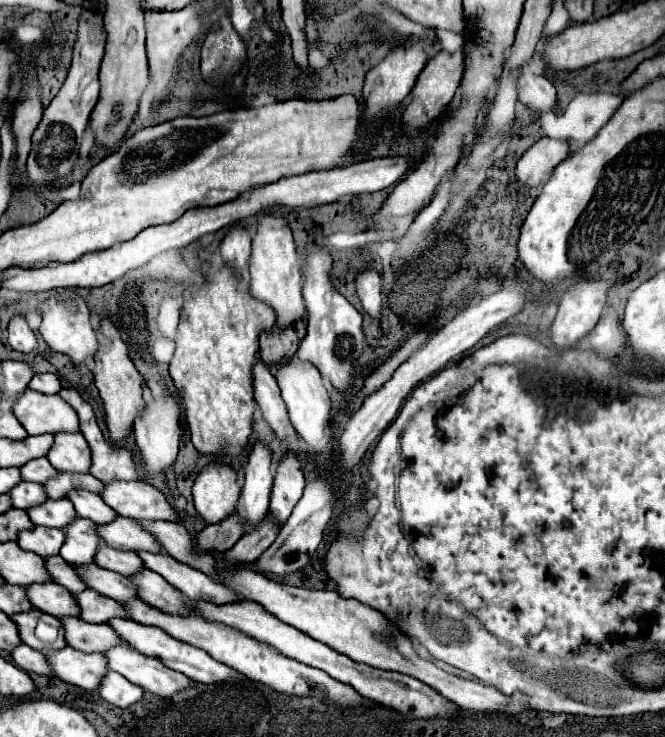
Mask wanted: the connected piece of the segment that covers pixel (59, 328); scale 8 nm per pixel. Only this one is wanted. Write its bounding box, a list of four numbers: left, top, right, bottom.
[39,291,97,365]

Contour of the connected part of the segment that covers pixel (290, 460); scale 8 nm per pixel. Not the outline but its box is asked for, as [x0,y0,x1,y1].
[271,453,305,527]

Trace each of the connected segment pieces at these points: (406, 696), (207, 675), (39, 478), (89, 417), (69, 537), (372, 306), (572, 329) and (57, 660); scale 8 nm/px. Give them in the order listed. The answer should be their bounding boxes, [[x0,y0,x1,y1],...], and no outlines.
[[191,601,459,719],[109,617,239,683],[19,457,57,483],[57,389,139,483],[59,517,101,565],[355,271,381,317],[551,281,613,349],[45,645,107,691]]

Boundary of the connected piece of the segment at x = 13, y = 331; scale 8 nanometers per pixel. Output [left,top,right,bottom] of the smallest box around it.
[9,317,37,353]

